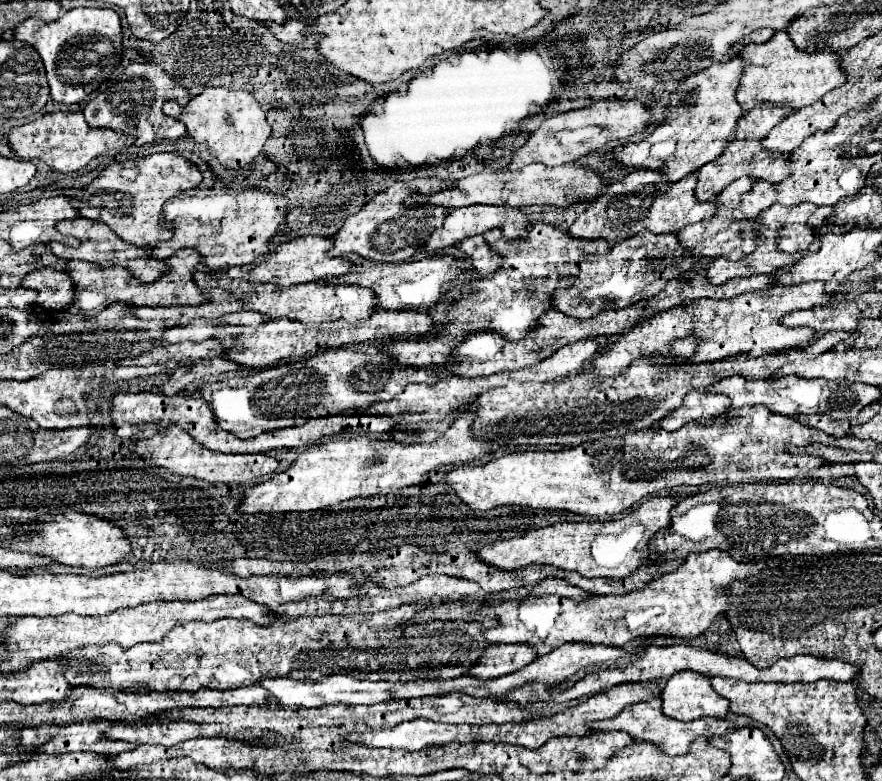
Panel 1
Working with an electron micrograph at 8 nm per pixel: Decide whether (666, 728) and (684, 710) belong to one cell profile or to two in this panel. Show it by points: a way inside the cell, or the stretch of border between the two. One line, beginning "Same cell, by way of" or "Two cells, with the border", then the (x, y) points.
Two cells, with the border (660, 698), (661, 714), (671, 717), (673, 720), (692, 722), (700, 719), (700, 717), (711, 717), (717, 720), (726, 718)

